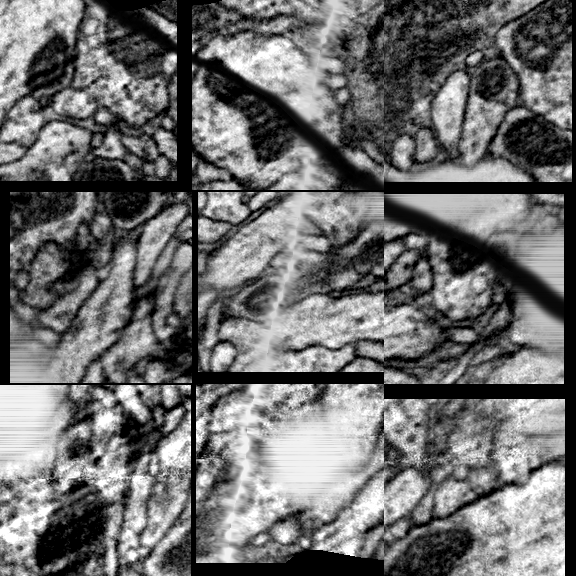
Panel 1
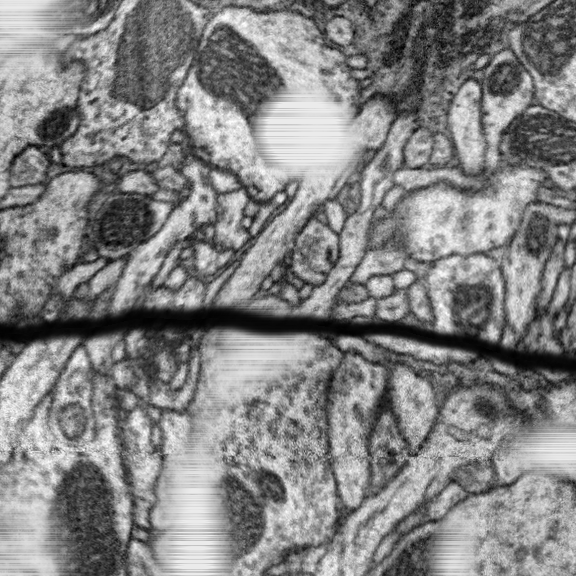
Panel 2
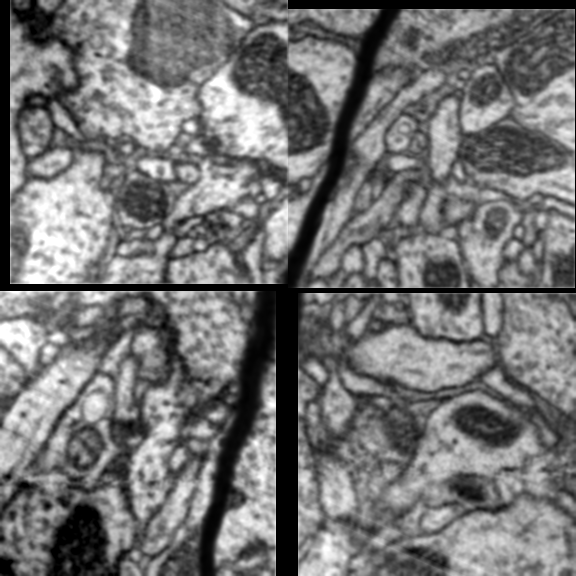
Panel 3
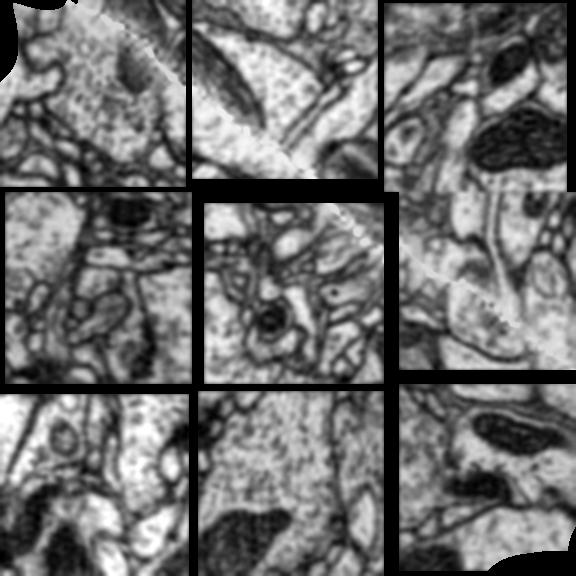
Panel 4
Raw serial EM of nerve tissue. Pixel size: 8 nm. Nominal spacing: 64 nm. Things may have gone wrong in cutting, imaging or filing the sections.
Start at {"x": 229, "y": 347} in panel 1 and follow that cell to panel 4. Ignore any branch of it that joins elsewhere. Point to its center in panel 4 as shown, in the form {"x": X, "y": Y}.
{"x": 273, "y": 497}

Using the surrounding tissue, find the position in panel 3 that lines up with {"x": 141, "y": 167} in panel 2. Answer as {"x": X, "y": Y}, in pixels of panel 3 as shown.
{"x": 153, "y": 146}

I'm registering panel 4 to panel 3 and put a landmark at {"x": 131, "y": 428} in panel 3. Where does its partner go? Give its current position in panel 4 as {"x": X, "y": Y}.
{"x": 111, "y": 429}

